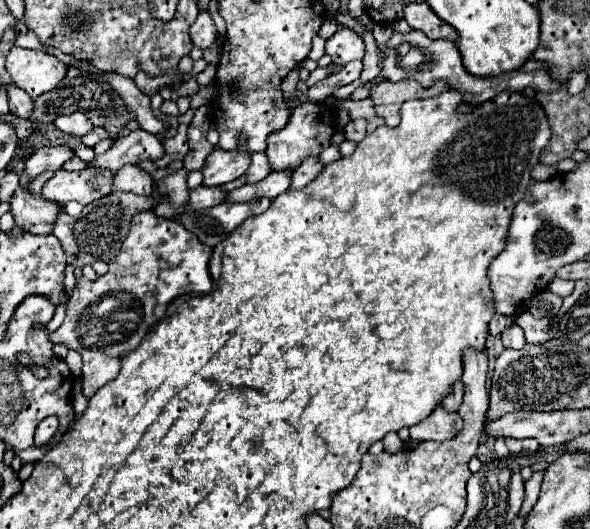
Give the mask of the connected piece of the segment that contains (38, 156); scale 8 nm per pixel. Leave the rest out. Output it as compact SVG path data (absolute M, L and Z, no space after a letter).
M45 146L39 148L31 158L25 160L23 176L35 178L47 170L59 170L67 160L71 160L75 154L73 150L67 150L67 146Z

